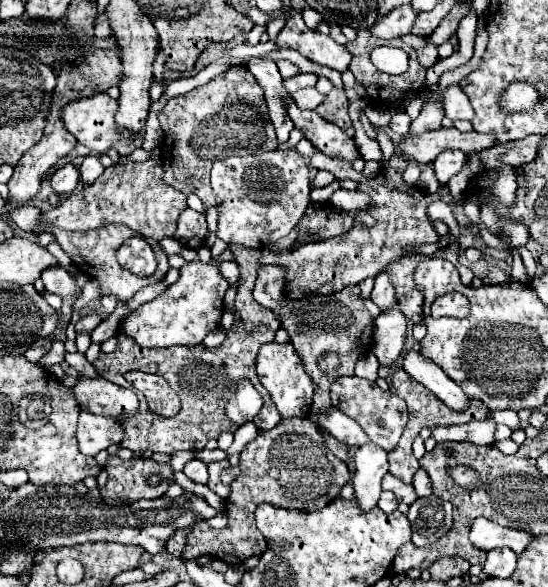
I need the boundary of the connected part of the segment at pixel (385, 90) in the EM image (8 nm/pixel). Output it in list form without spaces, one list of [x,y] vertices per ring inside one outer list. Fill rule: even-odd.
[[[364,29],[364,31],[358,31],[358,33],[356,33],[356,39],[354,39],[352,43],[348,43],[346,47],[348,47],[350,53],[352,53],[350,71],[354,73],[356,81],[364,87],[366,97],[368,97],[374,105],[386,105],[386,107],[390,107],[390,105],[394,105],[394,103],[400,103],[400,101],[406,99],[406,97],[422,95],[422,93],[428,89],[428,85],[426,85],[426,67],[422,67],[422,65],[418,63],[416,55],[414,55],[414,49],[412,49],[412,47],[406,47],[406,43],[404,43],[400,37],[390,39],[390,41],[382,41],[382,39],[378,39],[376,35],[372,35],[370,29]],[[382,43],[392,45],[392,47],[400,47],[400,49],[404,49],[404,51],[410,55],[410,67],[408,67],[408,71],[406,71],[404,75],[398,75],[398,77],[386,75],[386,73],[378,71],[378,69],[372,65],[370,53],[372,53],[374,47],[378,47],[378,45],[382,45]]]

